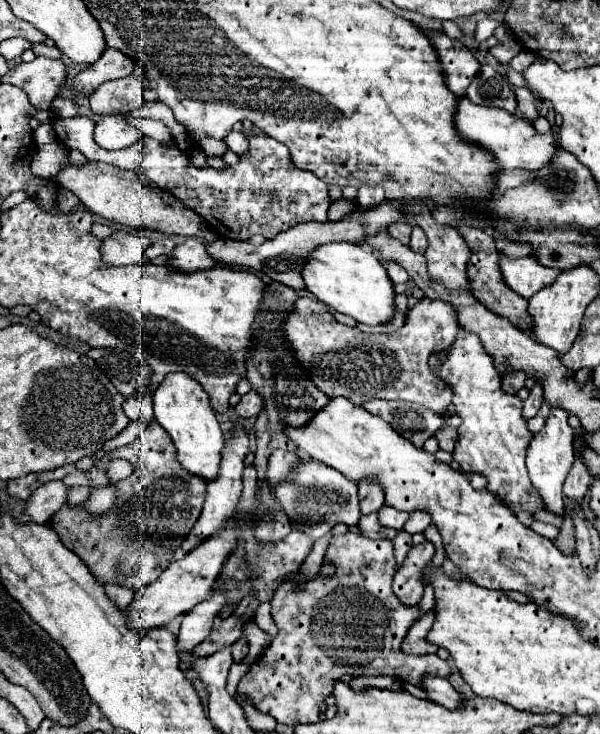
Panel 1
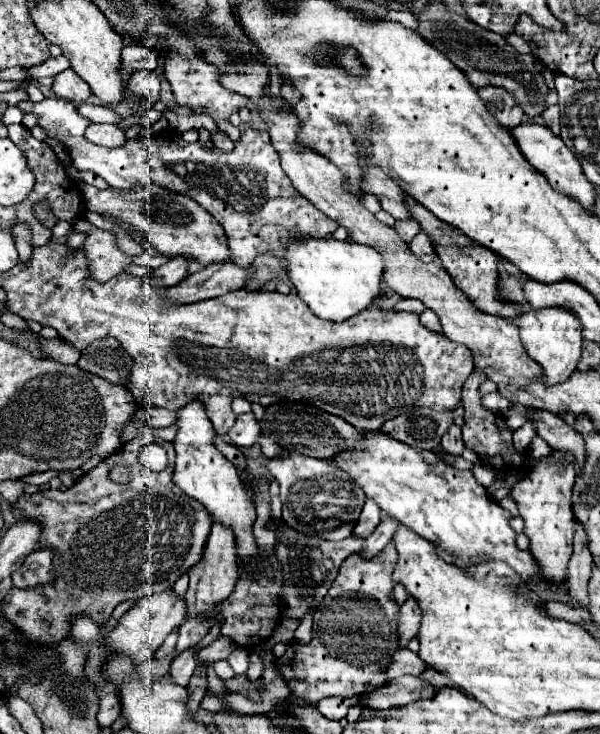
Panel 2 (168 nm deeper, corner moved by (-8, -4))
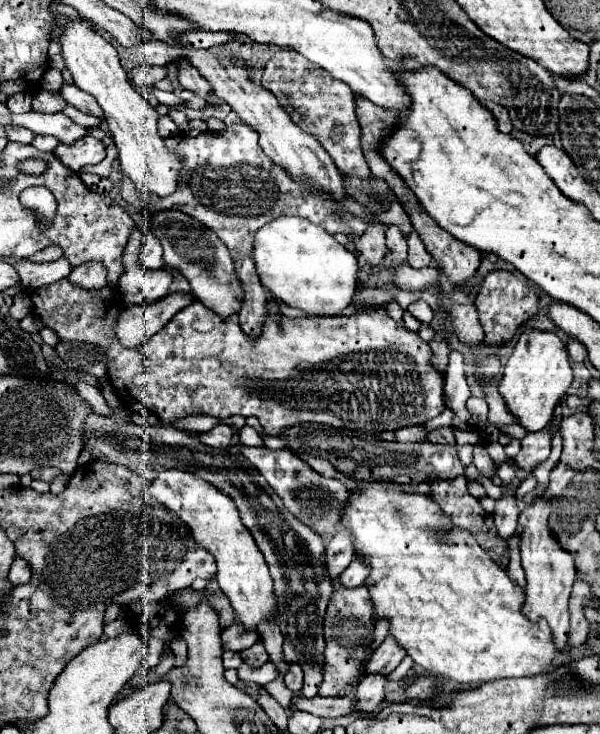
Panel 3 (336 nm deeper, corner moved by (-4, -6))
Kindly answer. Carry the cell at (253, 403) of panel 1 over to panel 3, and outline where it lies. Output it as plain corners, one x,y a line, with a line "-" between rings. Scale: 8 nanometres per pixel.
216,425
212,431
202,433
200,439
202,439
202,443
206,443
214,449
228,449
234,433
236,433
236,429
232,425

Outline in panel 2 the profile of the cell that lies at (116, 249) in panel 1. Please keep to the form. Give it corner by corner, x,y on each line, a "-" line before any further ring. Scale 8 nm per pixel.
81,217
78,219
73,229
78,232
88,233
88,237
82,243
80,249
88,257
88,271
90,271
90,277
94,281
106,283
112,277
116,277
118,273
122,273
122,269
126,265
132,263
132,259
118,249
116,237
112,233
96,229
86,218

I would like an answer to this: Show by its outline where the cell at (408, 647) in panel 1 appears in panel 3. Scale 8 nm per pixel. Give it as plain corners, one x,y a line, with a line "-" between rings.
364,675
362,681
356,687
356,695
358,695
358,703
356,709
358,711
376,711
380,707
380,703
386,697
386,685
388,685
388,677
386,675

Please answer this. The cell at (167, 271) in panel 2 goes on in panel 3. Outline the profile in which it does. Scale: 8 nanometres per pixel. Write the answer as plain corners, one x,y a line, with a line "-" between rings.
136,229
134,233
130,233
130,241
123,252
122,260
126,272
118,281
124,299
134,305
150,303
164,297
172,283
172,275
166,269
144,271
140,263
136,263
140,257
140,247
142,247
142,233

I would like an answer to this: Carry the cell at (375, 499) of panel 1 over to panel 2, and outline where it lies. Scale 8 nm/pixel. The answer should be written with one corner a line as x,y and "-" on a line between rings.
366,499
366,503
364,503
364,507
362,507
362,513
360,513
360,519
358,519
356,525
354,525
352,535
366,539
366,537
378,527
380,521
382,521
382,511
380,511
380,507
378,507
374,501

